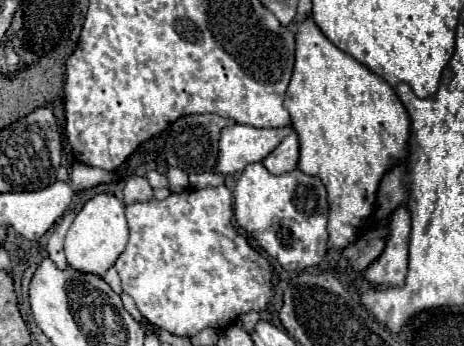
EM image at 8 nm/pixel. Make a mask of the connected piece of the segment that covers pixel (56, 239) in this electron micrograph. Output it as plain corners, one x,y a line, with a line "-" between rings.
75,212
65,214
65,216
61,218
61,222
57,224
55,232
51,234
49,242
47,242
49,258
51,258
51,262
53,262
57,268
61,268
61,270
67,268
67,260
65,260
65,254
63,254
63,238
65,238
65,234
67,234
67,230
69,230
73,218
75,218

